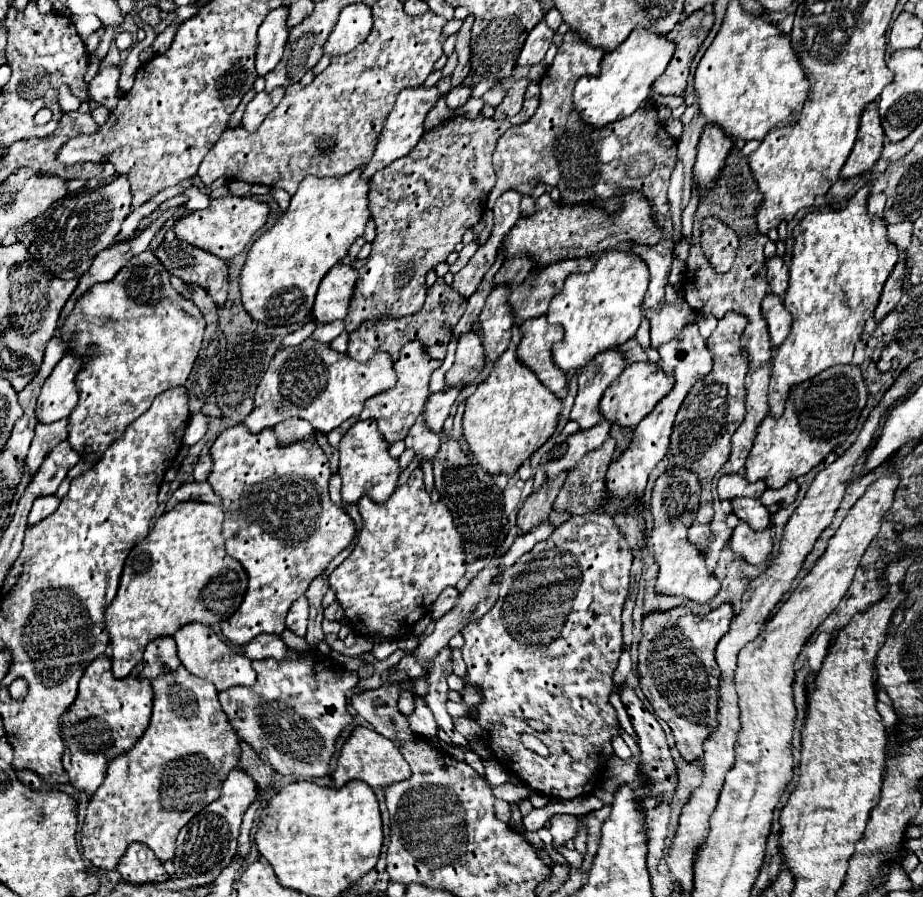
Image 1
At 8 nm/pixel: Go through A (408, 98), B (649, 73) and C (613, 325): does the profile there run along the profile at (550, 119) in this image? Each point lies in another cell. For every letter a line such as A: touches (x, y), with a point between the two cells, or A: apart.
A: apart
B: touches (576, 110)
C: touches (648, 278)

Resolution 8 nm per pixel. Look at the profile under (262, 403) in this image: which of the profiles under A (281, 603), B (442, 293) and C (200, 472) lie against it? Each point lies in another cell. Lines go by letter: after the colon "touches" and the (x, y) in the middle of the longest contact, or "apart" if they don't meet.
A: touches (251, 431)
B: touches (370, 356)
C: apart

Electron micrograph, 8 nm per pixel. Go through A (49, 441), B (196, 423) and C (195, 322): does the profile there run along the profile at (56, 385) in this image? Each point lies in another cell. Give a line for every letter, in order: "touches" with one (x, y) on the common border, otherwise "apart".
A: touches (52, 422)
B: apart
C: touches (74, 379)

